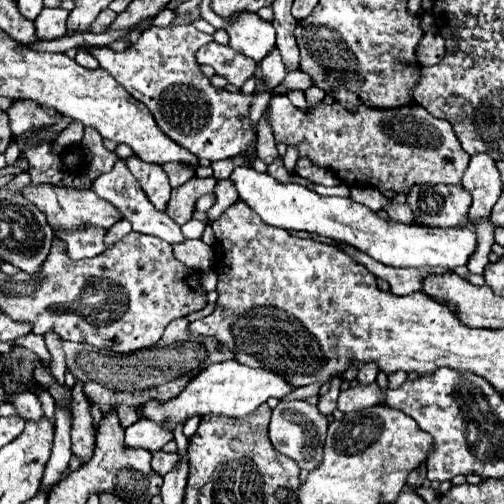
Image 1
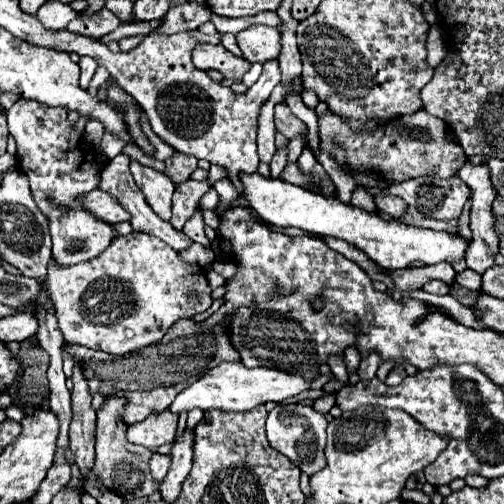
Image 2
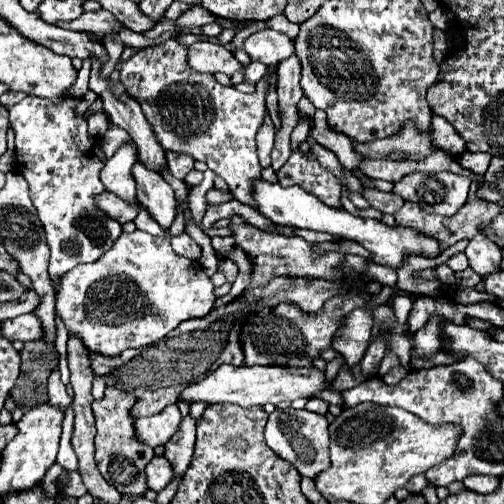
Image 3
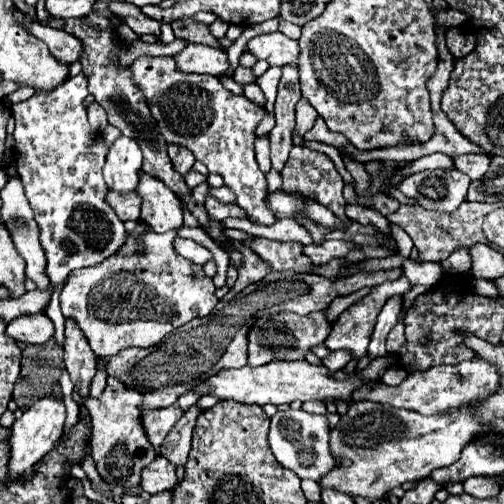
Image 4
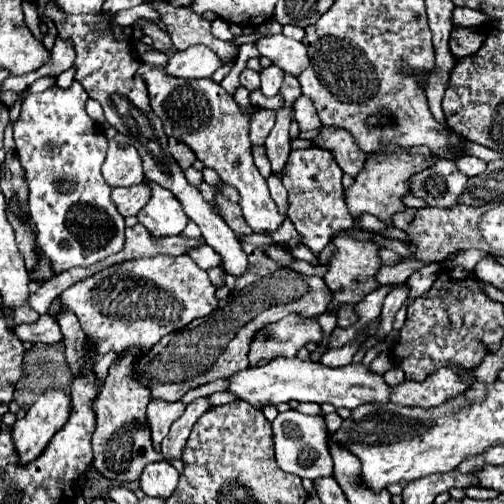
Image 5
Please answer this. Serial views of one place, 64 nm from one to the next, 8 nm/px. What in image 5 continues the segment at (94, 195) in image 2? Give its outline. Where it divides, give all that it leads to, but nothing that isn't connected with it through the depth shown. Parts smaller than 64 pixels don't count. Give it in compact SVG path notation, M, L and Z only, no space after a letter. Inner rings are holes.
M144 182L130 188L112 188L112 202L116 204L118 212L124 218L136 216L138 210L148 202L148 198L150 198L150 188Z

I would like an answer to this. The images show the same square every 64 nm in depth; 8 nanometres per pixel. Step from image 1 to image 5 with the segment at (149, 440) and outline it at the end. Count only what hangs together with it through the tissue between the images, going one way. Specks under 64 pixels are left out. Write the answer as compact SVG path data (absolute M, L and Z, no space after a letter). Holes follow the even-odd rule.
M152 400L148 404L148 426L152 432L152 442L160 444L164 440L164 436L168 434L170 426L174 420L178 420L178 416L184 414L184 404L182 402L162 402L162 400Z

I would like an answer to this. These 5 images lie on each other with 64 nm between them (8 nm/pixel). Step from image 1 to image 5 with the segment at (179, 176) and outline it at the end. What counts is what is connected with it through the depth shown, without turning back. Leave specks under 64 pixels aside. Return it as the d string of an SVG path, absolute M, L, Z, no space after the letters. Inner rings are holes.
M170 140L170 152L172 152L172 156L176 158L176 162L180 164L182 170L190 168L190 166L196 162L194 152L192 152L186 144L180 144L178 140Z

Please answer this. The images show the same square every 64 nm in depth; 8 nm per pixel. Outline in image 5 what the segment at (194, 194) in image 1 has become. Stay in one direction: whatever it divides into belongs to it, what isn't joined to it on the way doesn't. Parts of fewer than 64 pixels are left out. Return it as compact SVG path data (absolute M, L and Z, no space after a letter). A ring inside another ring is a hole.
M150 256L150 258L128 260L122 264L108 266L98 274L72 284L62 292L62 306L78 316L82 330L92 340L92 346L96 348L98 354L108 354L108 352L120 354L128 348L150 350L162 336L182 330L194 318L208 316L218 304L214 292L216 286L210 282L208 274L200 270L190 260L190 256Z

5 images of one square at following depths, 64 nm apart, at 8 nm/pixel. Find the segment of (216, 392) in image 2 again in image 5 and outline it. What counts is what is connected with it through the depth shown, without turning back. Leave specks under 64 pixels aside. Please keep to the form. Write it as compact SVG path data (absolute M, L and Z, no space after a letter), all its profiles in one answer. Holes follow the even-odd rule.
M274 358L272 362L246 368L228 378L228 392L232 392L238 400L244 400L252 406L266 406L266 404L286 404L290 400L298 402L330 402L336 408L356 408L366 402L388 402L392 388L384 382L382 376L370 372L368 366L362 364L346 364L340 368L328 368L320 362L304 362L300 358Z

